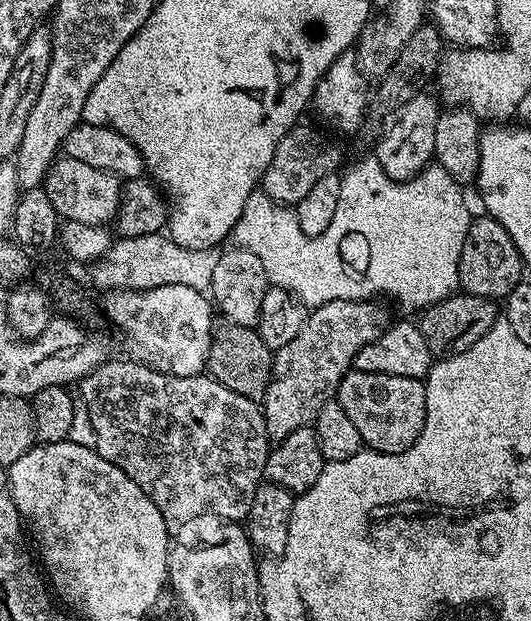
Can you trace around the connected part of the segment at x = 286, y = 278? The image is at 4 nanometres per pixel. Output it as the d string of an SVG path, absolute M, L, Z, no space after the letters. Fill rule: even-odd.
M368 157L361 163L356 163L348 172L343 172L340 181L340 196L338 197L338 205L334 209L334 217L330 221L330 225L326 225L326 229L321 235L303 235L300 232L300 222L296 216L295 210L291 206L285 206L278 203L266 195L263 190L257 189L246 201L246 205L242 209L242 217L238 217L238 221L234 225L231 238L236 239L235 246L237 248L254 253L254 257L258 257L258 261L262 261L262 269L265 270L269 284L273 287L281 287L283 291L288 291L296 296L305 308L315 309L321 307L324 303L329 303L335 299L363 299L365 301L375 300L376 295L389 295L390 298L396 299L396 303L400 307L405 307L408 311L419 312L425 307L430 307L440 299L446 299L460 287L460 278L458 277L458 261L462 257L462 241L466 241L466 229L472 224L474 218L473 212L468 212L468 207L464 204L464 195L461 184L456 182L454 177L450 177L450 173L446 173L446 169L442 169L439 165L429 165L424 168L412 179L394 180L385 173L382 165L374 157Z

